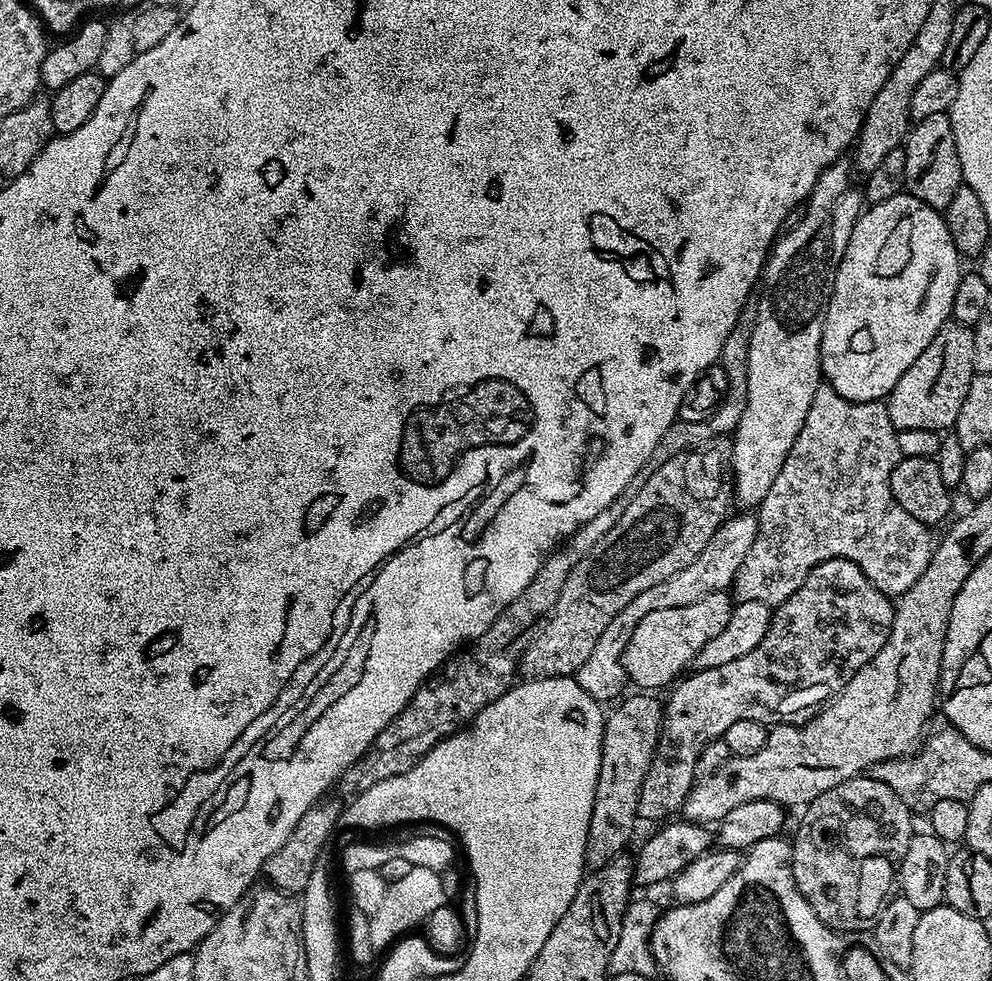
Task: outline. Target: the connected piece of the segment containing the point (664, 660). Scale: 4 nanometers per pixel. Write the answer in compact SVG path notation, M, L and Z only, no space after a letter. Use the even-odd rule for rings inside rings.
M723 591L706 594L706 598L698 598L698 602L690 602L686 606L650 610L650 614L646 614L642 622L634 626L624 647L624 669L629 681L633 685L636 683L640 690L656 690L652 688L660 688L668 683L671 685L685 671L683 668L695 661L702 646L706 646L714 634L728 625L733 607L733 599Z

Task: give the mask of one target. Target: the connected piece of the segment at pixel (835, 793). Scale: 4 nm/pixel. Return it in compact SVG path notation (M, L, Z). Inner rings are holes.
M861 774L842 782L814 798L803 809L805 820L801 822L796 837L791 837L792 873L794 882L814 910L820 921L837 934L860 934L863 928L871 929L882 905L889 899L886 889L894 884L898 866L906 854L914 835L914 813L890 786L871 774Z

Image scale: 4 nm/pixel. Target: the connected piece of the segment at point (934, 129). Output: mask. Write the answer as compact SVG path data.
M930 114L930 118L915 121L902 147L906 154L904 186L908 195L937 210L948 208L954 194L958 194L964 184L962 166L958 162L958 146L954 142L954 130L948 115Z

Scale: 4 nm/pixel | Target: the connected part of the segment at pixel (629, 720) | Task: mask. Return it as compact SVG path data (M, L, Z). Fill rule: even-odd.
M636 694L629 700L621 699L613 712L604 717L604 733L602 734L602 762L598 770L598 786L594 790L594 810L590 814L590 830L586 838L584 863L595 870L609 864L615 856L621 855L638 825L638 794L642 790L642 782L650 770L650 762L656 753L656 743L660 737L661 701L656 701L652 694Z

